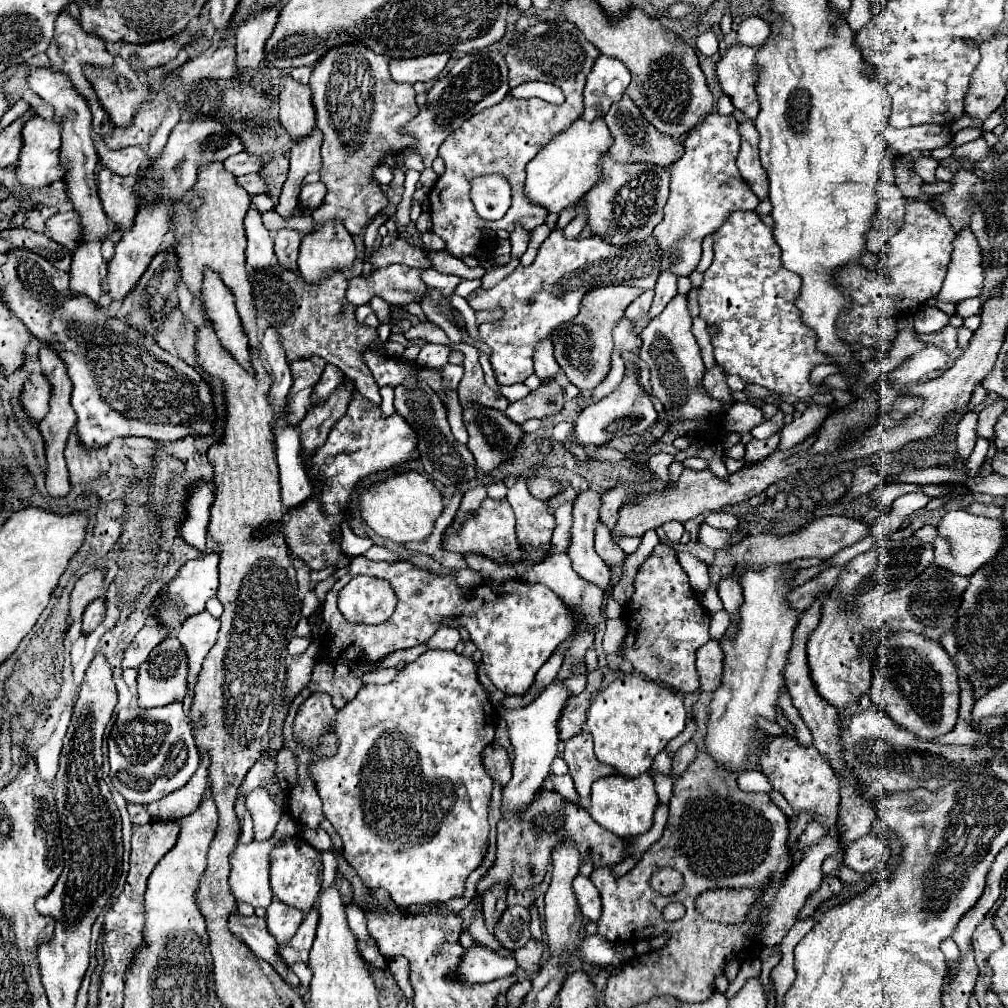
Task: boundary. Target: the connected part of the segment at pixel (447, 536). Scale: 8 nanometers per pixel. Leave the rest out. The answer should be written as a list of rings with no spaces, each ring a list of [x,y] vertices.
[[[486,497],[482,501],[478,511],[474,511],[462,523],[462,527],[458,527],[458,529],[454,529],[452,525],[446,527],[446,531],[442,535],[442,549],[456,551],[462,555],[464,553],[482,555],[482,557],[486,557],[494,563],[500,563],[500,565],[512,565],[516,561],[528,559],[528,553],[516,539],[516,517],[512,513],[510,503],[506,499],[490,499],[490,497]]]

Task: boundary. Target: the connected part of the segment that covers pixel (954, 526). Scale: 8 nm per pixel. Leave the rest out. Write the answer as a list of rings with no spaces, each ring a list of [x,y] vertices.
[[[962,509],[960,511],[948,511],[942,517],[942,521],[938,523],[936,537],[932,541],[934,565],[942,567],[942,569],[946,569],[954,575],[968,577],[998,553],[998,549],[1002,547],[1002,541],[1004,541],[1004,523],[1002,523],[1002,519],[978,517],[978,515],[970,515]]]

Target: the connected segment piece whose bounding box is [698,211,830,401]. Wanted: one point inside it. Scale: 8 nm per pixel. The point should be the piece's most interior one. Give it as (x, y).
(748, 298)

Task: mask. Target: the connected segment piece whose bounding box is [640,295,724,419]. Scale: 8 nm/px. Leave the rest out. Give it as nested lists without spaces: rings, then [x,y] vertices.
[[[676,295],[666,309],[642,329],[640,337],[644,341],[640,359],[648,365],[654,397],[666,411],[674,413],[676,419],[700,419],[706,415],[714,417],[724,413],[724,403],[710,399],[702,387],[706,367],[700,357],[700,347],[692,335],[692,317],[686,307],[686,295]]]

